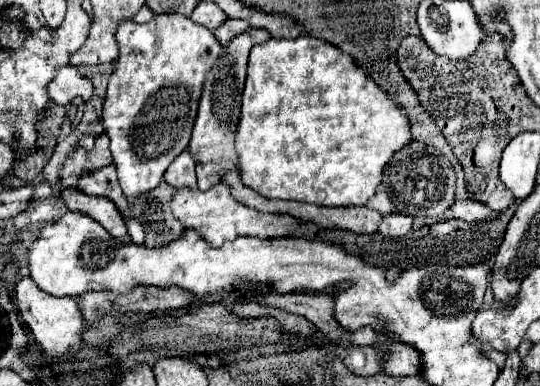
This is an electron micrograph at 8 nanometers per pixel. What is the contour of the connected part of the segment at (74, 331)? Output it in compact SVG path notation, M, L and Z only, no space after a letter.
M22 277L16 285L16 301L24 323L30 327L34 339L48 357L60 359L82 347L84 319L82 319L82 309L78 307L78 301L74 297L54 297L42 291L30 277Z

